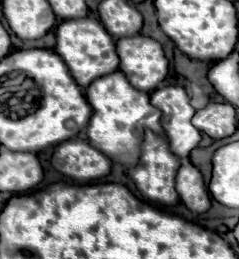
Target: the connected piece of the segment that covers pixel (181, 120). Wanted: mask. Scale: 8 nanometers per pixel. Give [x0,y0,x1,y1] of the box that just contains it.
[150,85,200,157]

